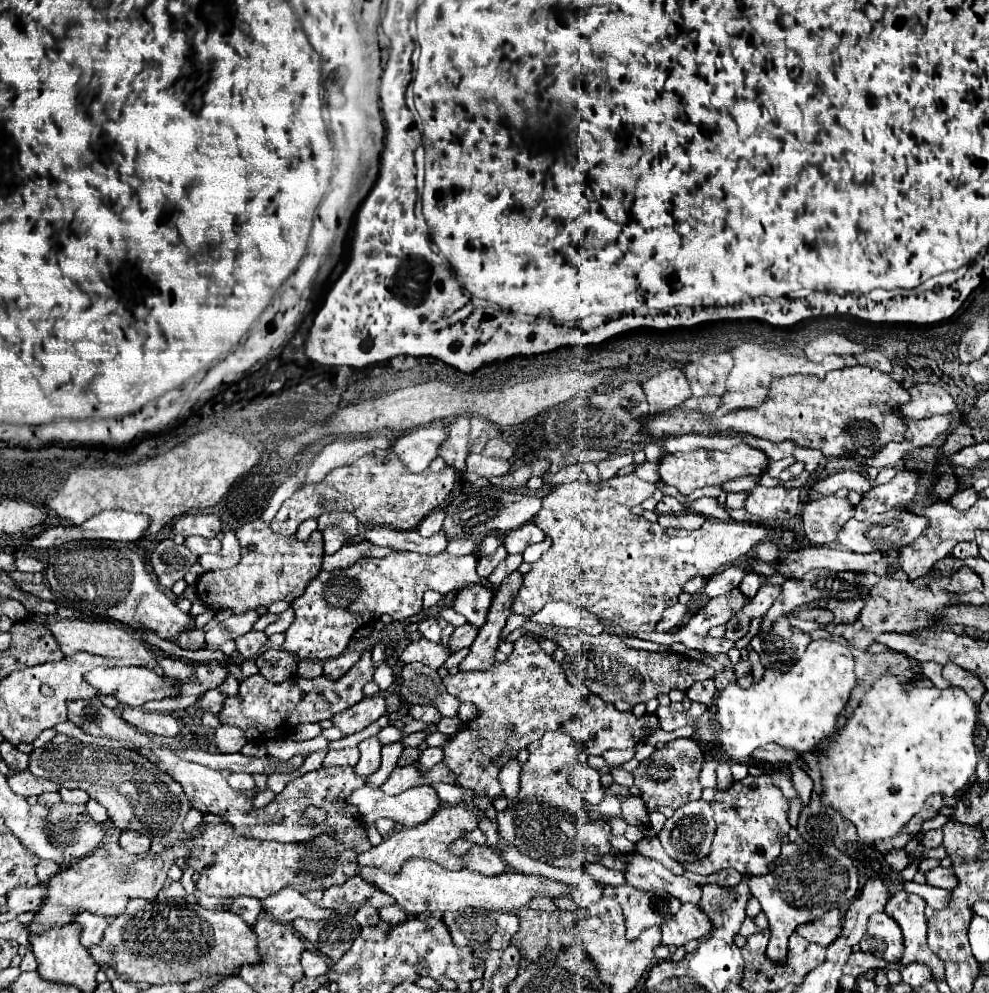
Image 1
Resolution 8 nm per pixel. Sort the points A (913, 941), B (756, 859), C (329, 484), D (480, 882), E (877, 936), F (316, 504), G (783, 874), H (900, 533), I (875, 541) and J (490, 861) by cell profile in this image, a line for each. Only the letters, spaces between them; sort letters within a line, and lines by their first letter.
A
B
C F
D
E
G
H I
J

